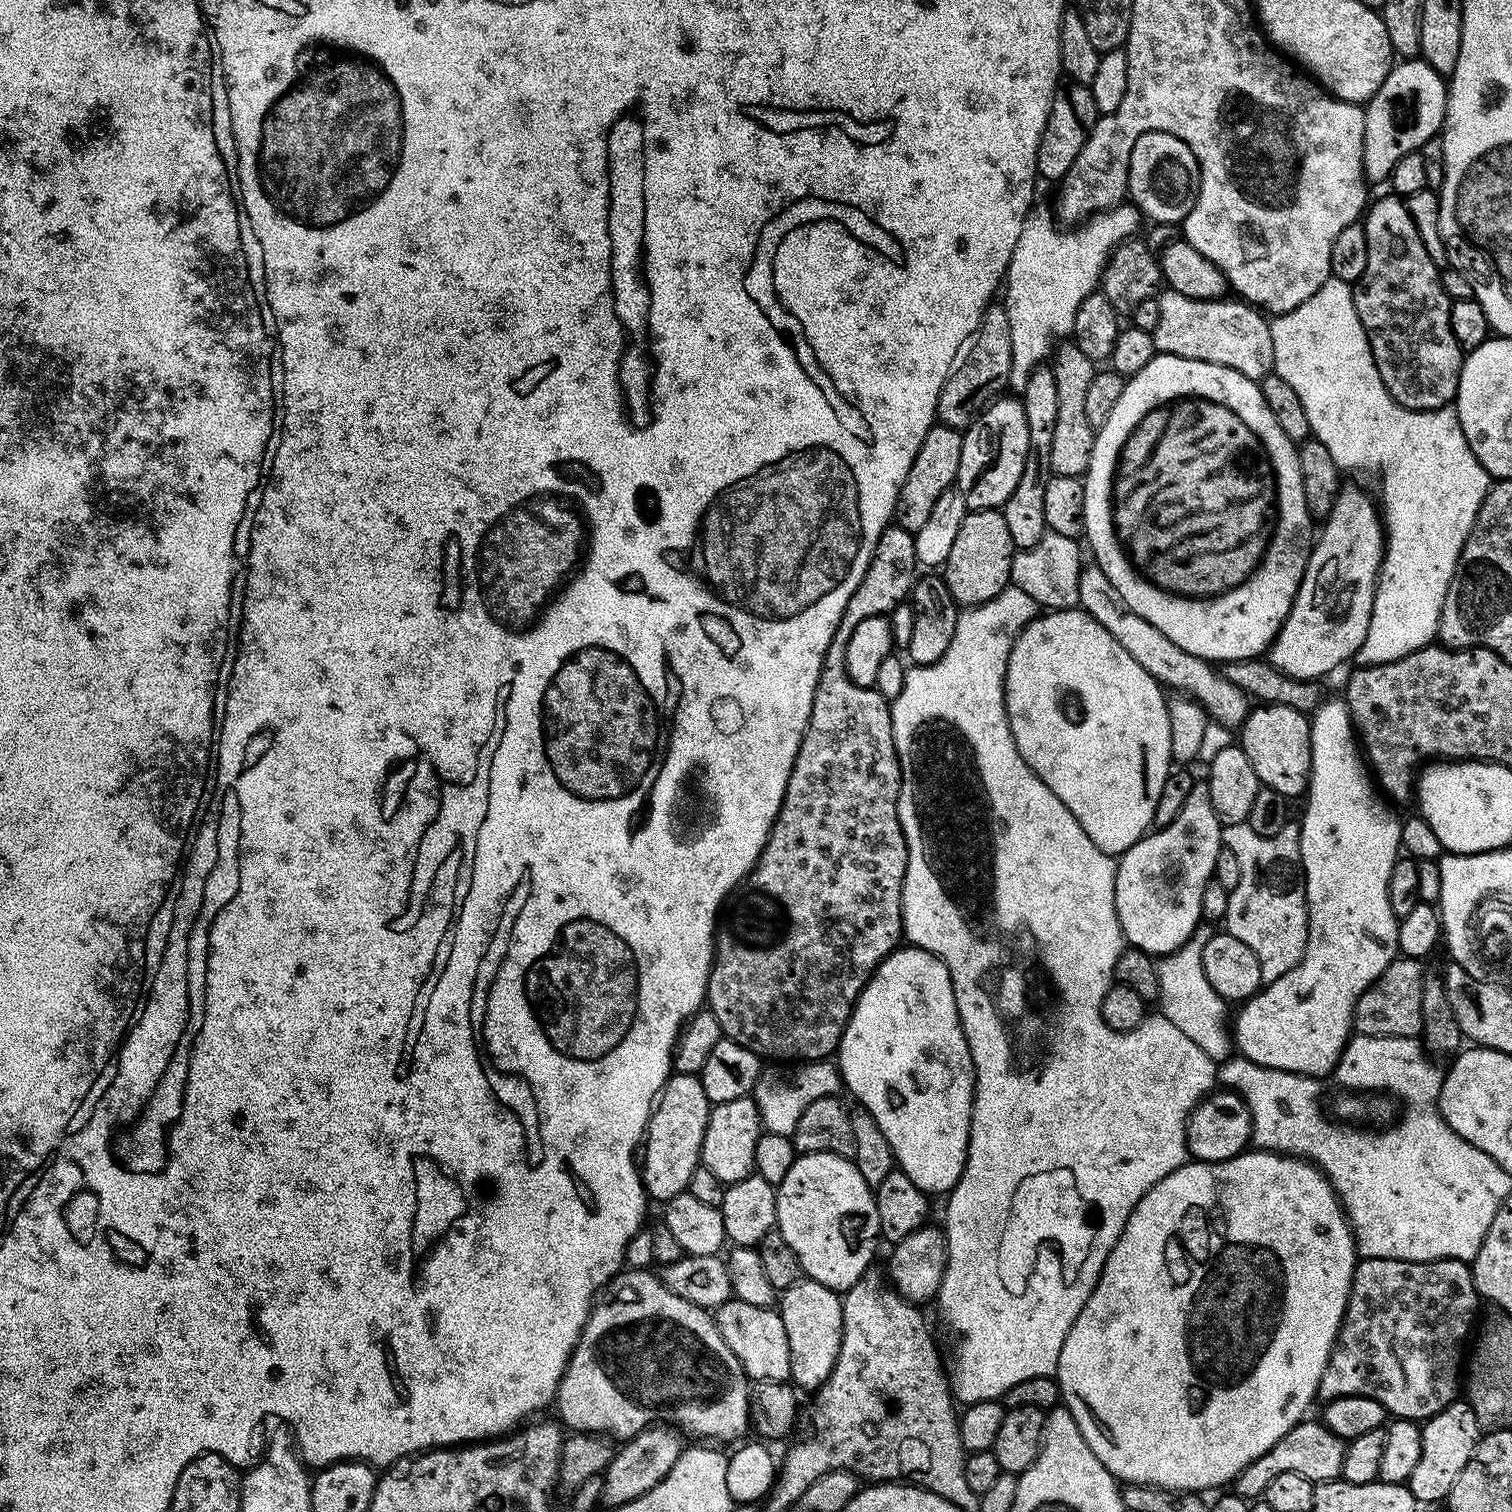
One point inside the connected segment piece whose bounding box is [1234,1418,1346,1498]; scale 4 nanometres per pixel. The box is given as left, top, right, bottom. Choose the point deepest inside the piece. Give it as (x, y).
(1310, 1448)

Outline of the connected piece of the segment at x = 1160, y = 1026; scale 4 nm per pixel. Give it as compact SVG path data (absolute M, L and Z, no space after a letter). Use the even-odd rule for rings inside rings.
M1015 586L1004 588L1002 594L998 594L990 602L979 604L977 608L964 608L960 612L960 617L956 623L954 642L950 642L950 650L946 650L946 654L938 662L909 667L904 674L904 689L902 690L902 694L898 694L898 698L891 701L890 704L892 710L892 729L894 730L894 746L900 759L898 814L900 815L902 830L906 838L906 846L908 847L908 865L906 866L906 874L904 875L904 936L909 945L921 948L927 952L933 952L948 967L948 973L954 986L954 1002L958 1006L960 1025L966 1034L966 1042L970 1046L970 1058L972 1059L973 1066L976 1068L976 1096L972 1099L972 1121L970 1122L970 1138L968 1139L966 1166L964 1167L963 1174L958 1178L955 1188L947 1193L946 1196L948 1209L944 1212L942 1231L944 1237L948 1240L948 1269L944 1271L942 1286L938 1293L938 1305L940 1304L941 1310L944 1311L944 1320L956 1331L957 1360L956 1365L952 1368L952 1372L950 1368L950 1387L955 1399L964 1406L973 1404L979 1400L1000 1400L1006 1394L1006 1390L1010 1390L1010 1386L1018 1386L1018 1382L1026 1382L1026 1378L1052 1376L1055 1373L1056 1367L1058 1366L1058 1354L1062 1354L1062 1342L1066 1342L1066 1334L1070 1334L1070 1326L1074 1326L1078 1314L1082 1314L1082 1306L1086 1306L1086 1298L1090 1298L1090 1294L1102 1274L1102 1266L1106 1266L1106 1258L1110 1258L1110 1250L1114 1250L1114 1246L1118 1242L1118 1238L1122 1234L1122 1230L1126 1226L1126 1222L1130 1218L1134 1206L1138 1206L1138 1202L1146 1194L1146 1190L1150 1190L1158 1182L1162 1182L1162 1178L1166 1178L1166 1174L1170 1174L1174 1170L1181 1168L1184 1164L1189 1163L1190 1157L1188 1155L1188 1143L1186 1142L1188 1115L1196 1109L1196 1105L1205 1096L1209 1095L1217 1087L1217 1062L1227 1060L1234 1052L1234 1036L1230 1031L1230 1012L1228 1016L1229 1005L1216 993L1214 986L1210 986L1210 982L1206 982L1206 970L1202 970L1202 950L1206 950L1206 942L1210 935L1209 929L1206 930L1207 927L1204 926L1197 928L1195 934L1181 948L1174 950L1169 956L1159 957L1156 965L1156 969L1158 970L1158 986L1160 987L1158 1007L1164 1011L1164 1016L1145 1015L1144 1021L1129 1032L1115 1032L1114 1030L1110 1030L1110 1026L1106 1026L1106 1022L1102 1022L1102 1014L1100 1013L1102 998L1106 994L1109 986L1114 983L1116 963L1121 952L1126 947L1124 931L1120 928L1118 914L1116 913L1117 861L1113 857L1106 855L1102 850L1098 850L1098 846L1094 846L1094 842L1090 842L1090 834L1086 834L1086 830L1082 830L1078 818L1074 818L1074 814L1070 814L1070 810L1066 810L1066 805L1058 798L1058 794L1054 794L1050 790L1050 786L1046 786L1046 782L1042 782L1042 778L1038 778L1038 774L1034 774L1034 770L1030 770L1030 766L1026 766L1022 754L1018 754L1018 750L1014 746L1014 738L1008 725L1008 715L1006 714L1006 706L1004 705L1004 679L1006 678L1008 655L1014 646L1014 642L1019 638L1020 632L1031 620L1036 619L1037 615L1038 605L1034 602L1034 598L1030 598L1030 594L1026 594L1026 590Z

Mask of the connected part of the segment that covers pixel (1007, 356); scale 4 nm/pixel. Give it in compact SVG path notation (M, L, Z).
M992 302L985 308L980 326L976 329L967 352L963 357L964 365L962 365L962 360L959 367L948 377L948 381L938 394L936 403L936 420L946 426L961 430L973 424L977 416L1007 389L1004 387L1012 380L1010 318L1006 318L1003 303Z

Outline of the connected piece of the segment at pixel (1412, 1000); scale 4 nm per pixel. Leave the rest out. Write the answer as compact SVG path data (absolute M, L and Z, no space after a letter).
M1397 958L1392 961L1390 966L1386 966L1386 970L1383 972L1378 979L1373 982L1373 984L1368 987L1366 991L1358 998L1356 1003L1356 1009L1352 1015L1352 1023L1354 1025L1355 1031L1362 1035L1372 1035L1372 1036L1407 1036L1407 1037L1419 1037L1422 1033L1422 990L1424 989L1424 977L1426 975L1425 969L1420 969L1422 967L1421 961L1409 960L1407 958Z

